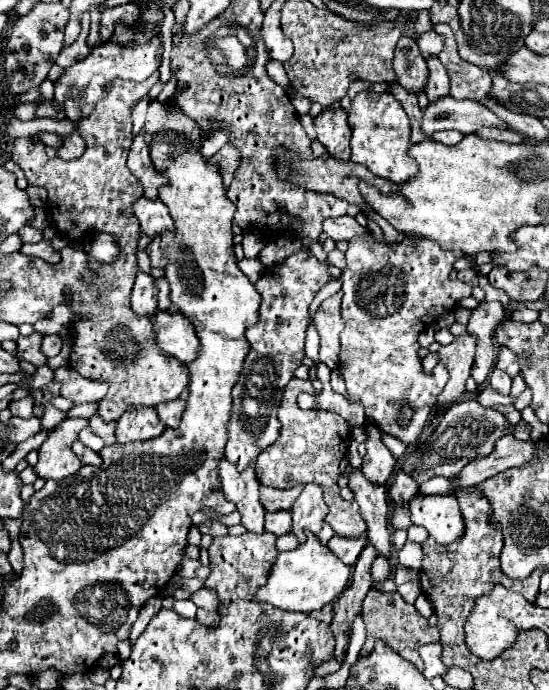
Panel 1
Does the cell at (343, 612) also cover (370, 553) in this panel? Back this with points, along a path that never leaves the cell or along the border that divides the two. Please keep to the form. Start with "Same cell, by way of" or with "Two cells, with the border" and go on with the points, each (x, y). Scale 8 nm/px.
Same cell, by way of (341, 610), (358, 582)

